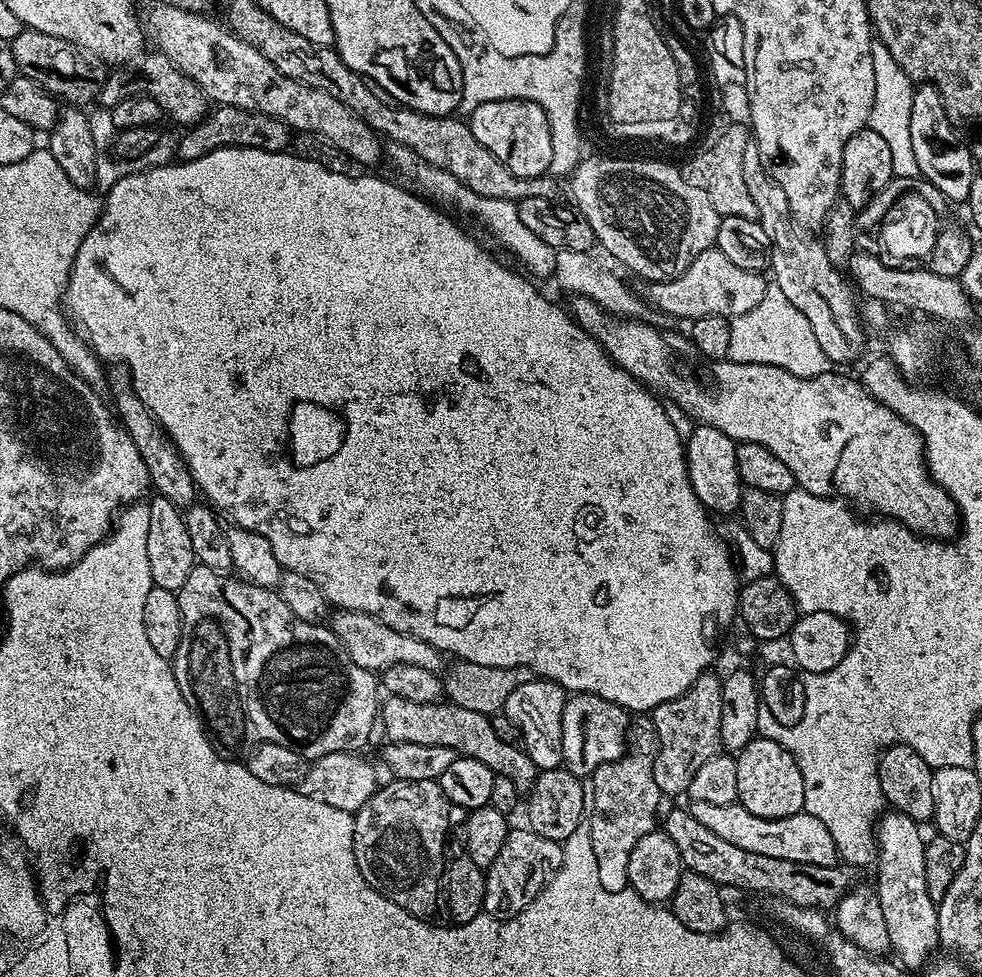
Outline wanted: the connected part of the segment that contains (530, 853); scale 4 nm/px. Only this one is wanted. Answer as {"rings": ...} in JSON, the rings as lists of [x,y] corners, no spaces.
{"rings":[[[527,826],[513,827],[498,858],[494,858],[494,862],[484,873],[484,912],[489,916],[498,917],[499,920],[517,916],[523,908],[530,906],[530,902],[534,902],[536,895],[544,889],[545,884],[561,866],[561,841],[542,838],[542,834],[533,832]]]}

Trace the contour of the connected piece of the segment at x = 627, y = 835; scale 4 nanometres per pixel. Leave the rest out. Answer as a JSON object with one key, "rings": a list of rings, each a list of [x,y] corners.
{"rings":[[[642,744],[634,750],[629,749],[619,760],[606,763],[598,767],[588,777],[590,789],[588,792],[588,813],[586,823],[590,830],[591,849],[595,856],[595,865],[598,866],[598,880],[604,890],[617,893],[618,890],[629,887],[629,858],[630,851],[643,835],[655,831],[658,826],[656,812],[663,799],[663,793],[658,790],[654,782],[653,758],[655,753]]]}

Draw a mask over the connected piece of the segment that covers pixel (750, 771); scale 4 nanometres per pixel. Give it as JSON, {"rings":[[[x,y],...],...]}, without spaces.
{"rings":[[[757,738],[751,740],[741,752],[735,753],[738,766],[738,803],[750,814],[758,814],[758,818],[790,818],[790,814],[804,811],[804,787],[802,786],[802,770],[798,770],[798,762],[778,742]]]}

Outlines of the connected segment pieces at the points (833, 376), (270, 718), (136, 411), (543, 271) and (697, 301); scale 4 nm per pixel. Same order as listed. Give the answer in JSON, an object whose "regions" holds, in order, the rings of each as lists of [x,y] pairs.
{"regions":[[[[573,295],[570,302],[572,319],[604,347],[614,363],[622,366],[622,370],[629,372],[635,380],[643,380],[647,388],[665,401],[678,405],[696,424],[714,426],[714,430],[722,430],[722,434],[737,442],[766,446],[770,454],[790,466],[797,488],[815,496],[831,496],[851,502],[864,514],[899,520],[910,531],[925,538],[952,538],[961,531],[959,508],[952,501],[951,494],[936,483],[933,473],[928,473],[929,457],[924,451],[923,436],[897,412],[890,410],[882,401],[875,400],[859,379],[839,376],[836,370],[802,378],[798,374],[790,374],[785,368],[769,364],[711,360],[692,345],[685,333],[683,336],[680,332],[663,332],[640,320],[622,320],[623,317],[605,312],[586,296]]],[[[197,563],[190,570],[190,578],[186,578],[185,584],[180,587],[174,603],[180,611],[180,641],[178,642],[178,650],[172,655],[170,661],[172,673],[178,682],[178,690],[182,690],[182,698],[186,698],[186,702],[196,711],[196,715],[204,723],[212,741],[212,747],[217,752],[229,758],[236,758],[241,755],[239,752],[247,753],[249,750],[259,747],[260,744],[277,743],[278,746],[286,746],[290,750],[297,751],[298,754],[311,762],[326,754],[360,752],[363,749],[363,744],[372,736],[372,727],[375,724],[377,727],[378,724],[378,700],[376,704],[378,680],[373,673],[367,672],[362,666],[358,666],[358,662],[354,662],[354,658],[350,658],[350,654],[346,654],[342,642],[338,642],[338,638],[333,634],[331,627],[325,626],[323,623],[311,624],[298,618],[298,614],[294,614],[294,610],[290,610],[290,606],[286,606],[286,602],[280,596],[279,591],[254,586],[235,575],[210,570],[201,563]]],[[[116,362],[107,369],[106,388],[112,391],[110,404],[115,415],[130,434],[134,446],[138,446],[138,454],[142,454],[142,462],[146,462],[148,482],[154,489],[155,495],[174,502],[181,510],[187,509],[188,505],[197,499],[197,486],[192,481],[190,470],[186,466],[182,454],[176,448],[176,444],[172,441],[172,437],[160,425],[160,419],[145,406],[142,398],[138,398],[138,394],[132,388],[132,375],[127,363]]],[[[429,167],[427,171],[429,190],[432,191],[434,195],[441,196],[442,199],[449,200],[450,203],[457,204],[458,207],[465,208],[468,212],[473,212],[473,214],[529,268],[527,271],[531,273],[533,277],[547,276],[548,278],[553,275],[553,260],[556,257],[557,249],[546,246],[546,242],[542,242],[542,238],[538,238],[537,235],[522,222],[517,208],[517,201],[476,196],[469,188],[464,188],[462,182],[458,182],[458,178],[446,174],[446,170],[437,170],[437,168]]],[[[715,246],[702,250],[690,266],[673,280],[657,280],[649,283],[648,300],[660,312],[677,316],[680,320],[691,322],[703,316],[741,316],[754,310],[762,298],[766,298],[769,281],[759,272],[742,270],[735,262],[730,262],[726,254]]]]}

